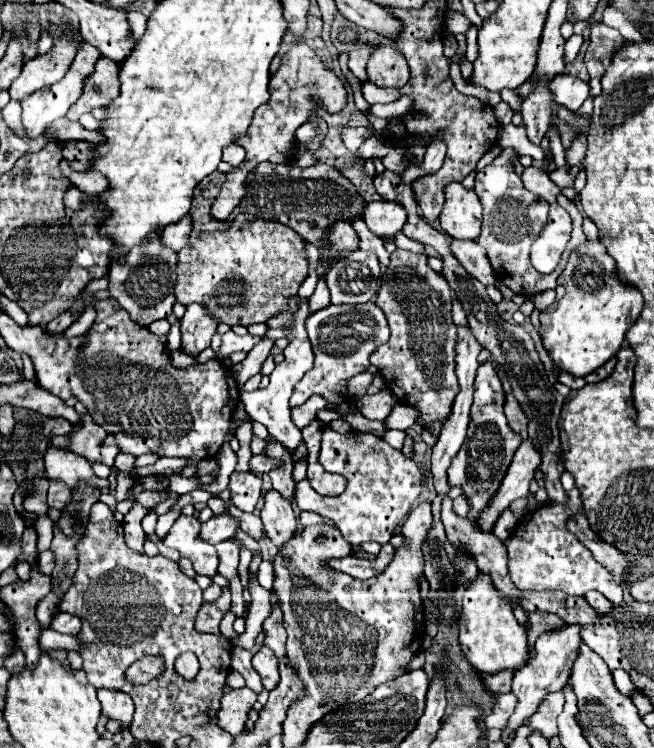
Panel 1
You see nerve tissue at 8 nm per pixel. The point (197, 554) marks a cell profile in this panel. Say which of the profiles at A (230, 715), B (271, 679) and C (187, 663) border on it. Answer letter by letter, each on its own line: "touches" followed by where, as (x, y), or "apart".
A: apart
B: apart
C: apart

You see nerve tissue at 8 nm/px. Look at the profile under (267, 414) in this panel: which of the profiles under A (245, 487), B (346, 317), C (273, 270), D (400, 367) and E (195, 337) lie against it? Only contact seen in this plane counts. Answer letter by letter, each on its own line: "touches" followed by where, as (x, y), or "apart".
A: apart
B: touches (313, 359)
C: touches (282, 308)
D: apart
E: apart

